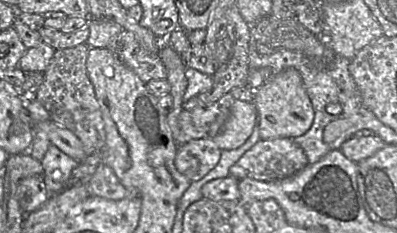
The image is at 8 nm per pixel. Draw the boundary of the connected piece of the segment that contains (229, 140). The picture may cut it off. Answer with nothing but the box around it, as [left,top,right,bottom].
[213,100,258,150]

